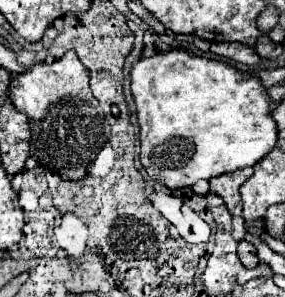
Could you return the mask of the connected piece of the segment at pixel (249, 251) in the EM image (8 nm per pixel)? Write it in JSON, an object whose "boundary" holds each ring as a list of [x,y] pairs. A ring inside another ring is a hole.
{"boundary":[[[240,241],[238,243],[238,257],[240,257],[244,267],[256,267],[258,265],[256,247],[252,243],[248,243],[248,241]]]}

